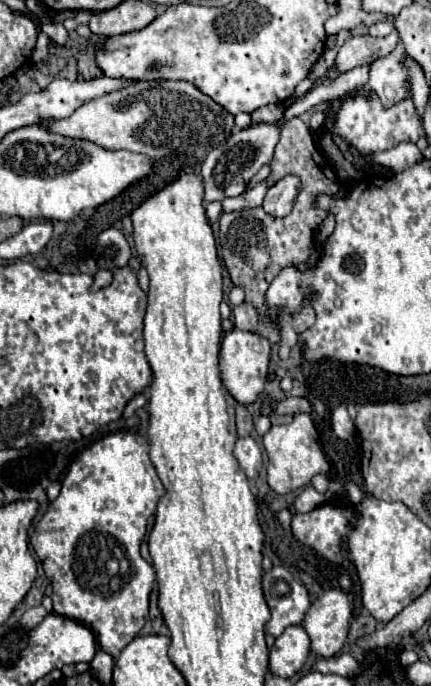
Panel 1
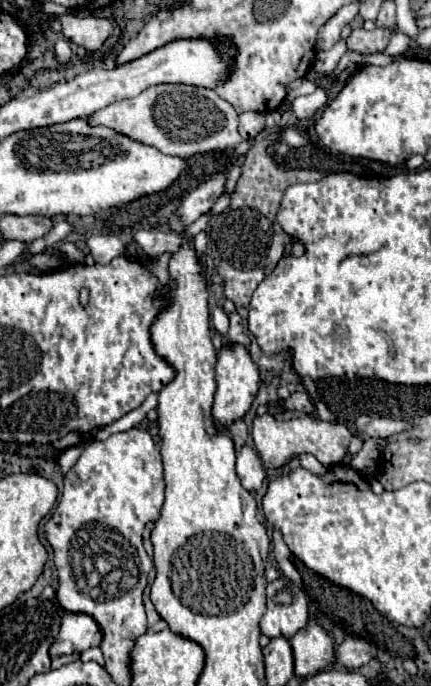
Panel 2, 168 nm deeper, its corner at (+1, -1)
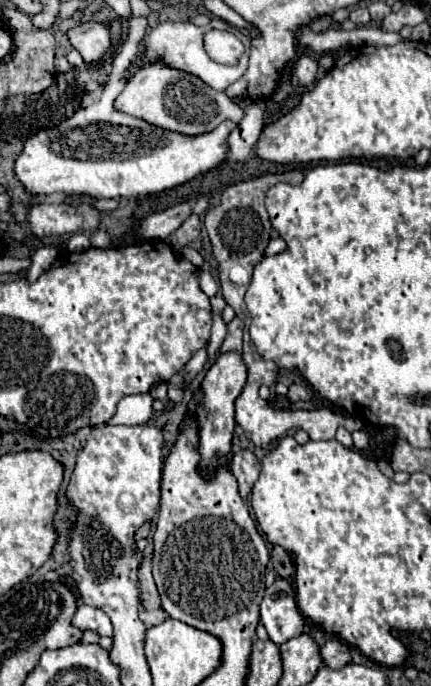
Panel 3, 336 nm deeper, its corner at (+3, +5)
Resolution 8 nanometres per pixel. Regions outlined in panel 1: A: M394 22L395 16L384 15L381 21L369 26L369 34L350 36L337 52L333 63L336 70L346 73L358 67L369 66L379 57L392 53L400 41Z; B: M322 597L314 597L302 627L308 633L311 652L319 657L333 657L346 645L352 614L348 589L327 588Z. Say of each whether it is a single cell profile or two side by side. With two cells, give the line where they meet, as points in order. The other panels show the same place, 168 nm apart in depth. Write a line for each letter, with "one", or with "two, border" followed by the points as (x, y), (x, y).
A: two, border (395, 31), (382, 37), (368, 34)
B: one

